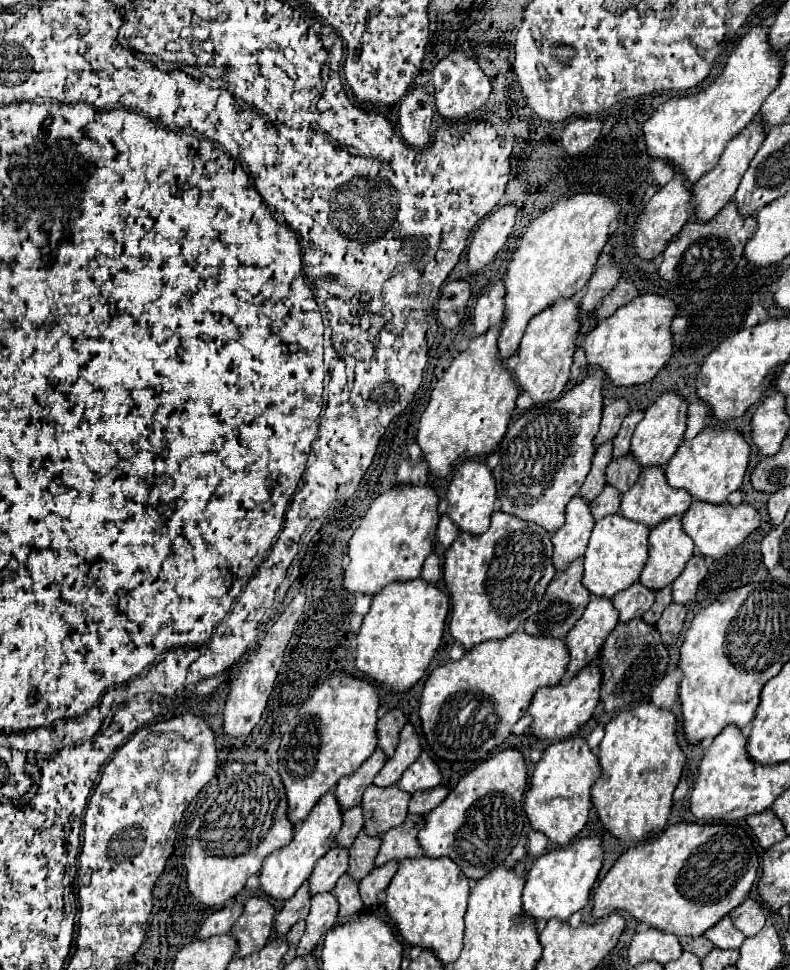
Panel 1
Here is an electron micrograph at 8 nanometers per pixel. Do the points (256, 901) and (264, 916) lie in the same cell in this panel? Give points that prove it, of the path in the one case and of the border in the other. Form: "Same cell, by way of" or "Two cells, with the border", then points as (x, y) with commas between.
Same cell, by way of (265, 908)

